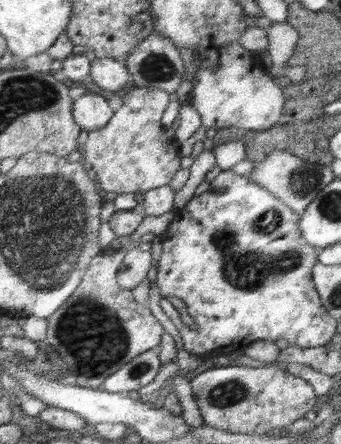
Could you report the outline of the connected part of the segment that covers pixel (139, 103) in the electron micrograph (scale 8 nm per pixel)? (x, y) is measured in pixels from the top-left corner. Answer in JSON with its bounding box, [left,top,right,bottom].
[83,87,180,192]

